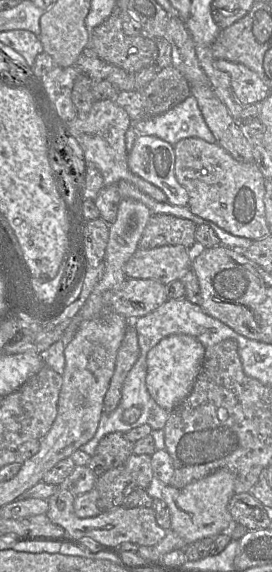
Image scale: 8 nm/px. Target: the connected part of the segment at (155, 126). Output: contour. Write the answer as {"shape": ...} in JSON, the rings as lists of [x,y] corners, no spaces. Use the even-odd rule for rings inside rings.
{"shape":[[[192,95],[161,115],[145,121],[133,122],[133,127],[137,136],[156,136],[172,146],[188,137],[197,137],[215,143],[215,138],[201,114],[197,100]]]}

